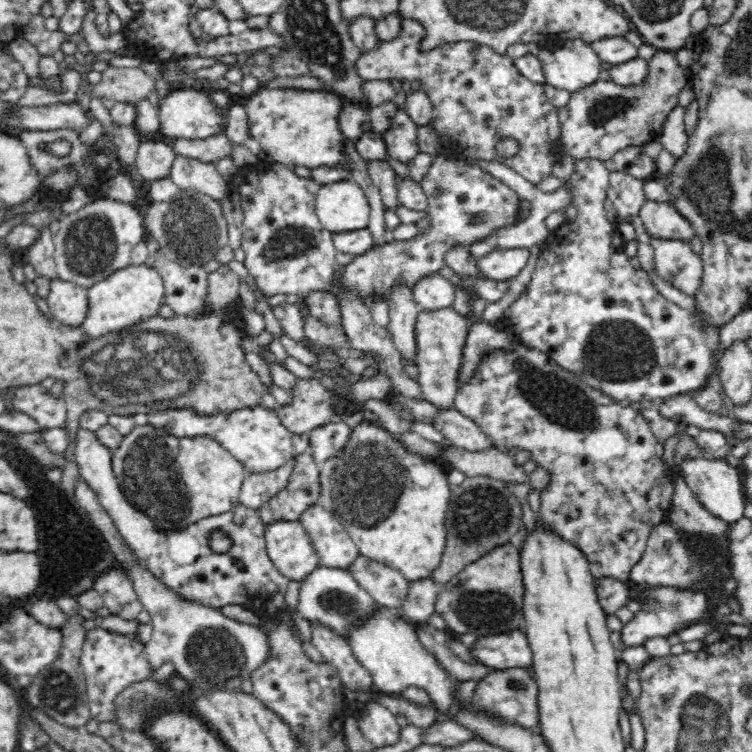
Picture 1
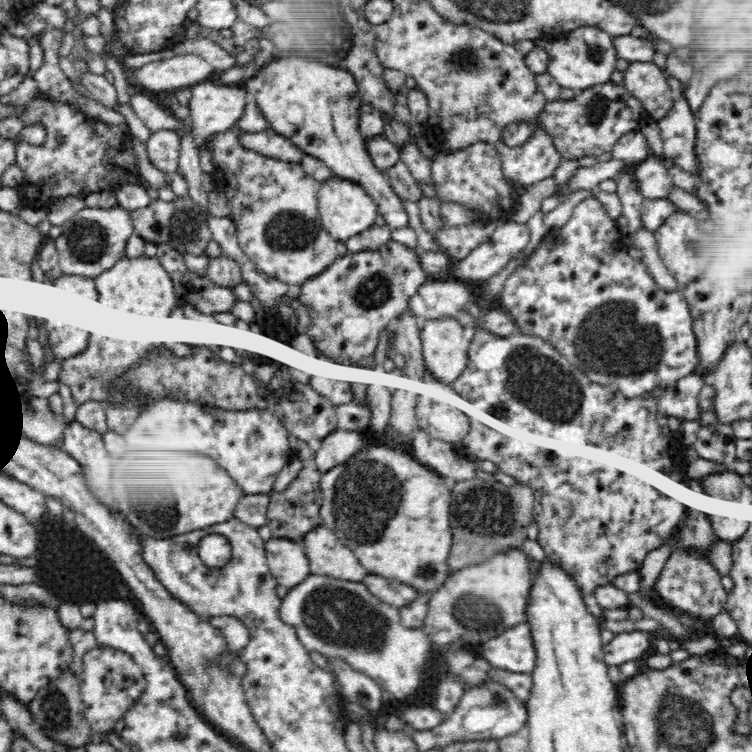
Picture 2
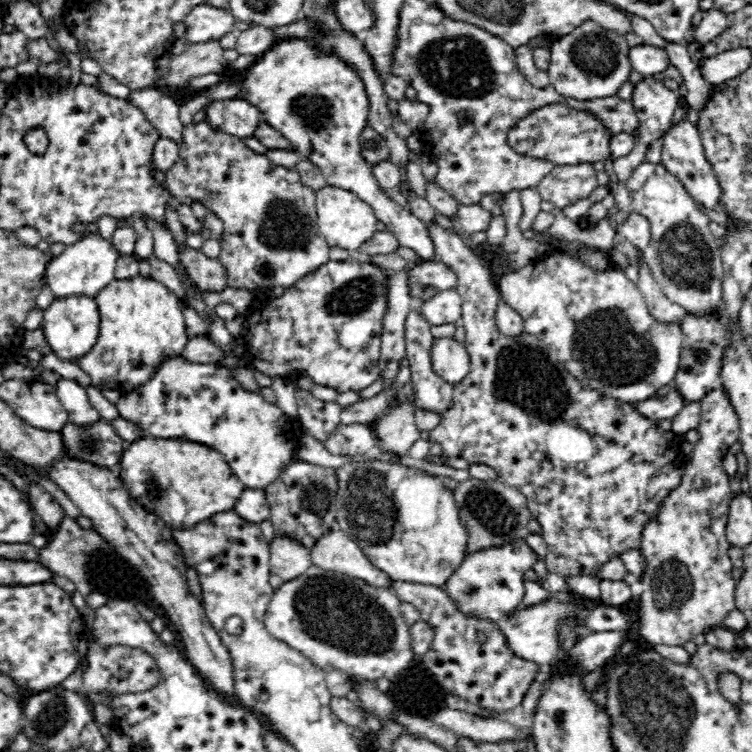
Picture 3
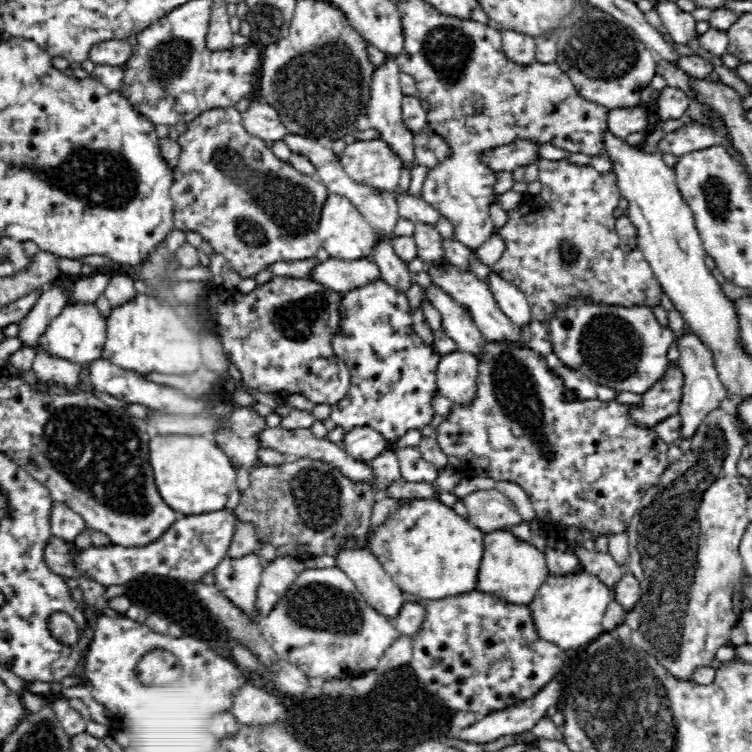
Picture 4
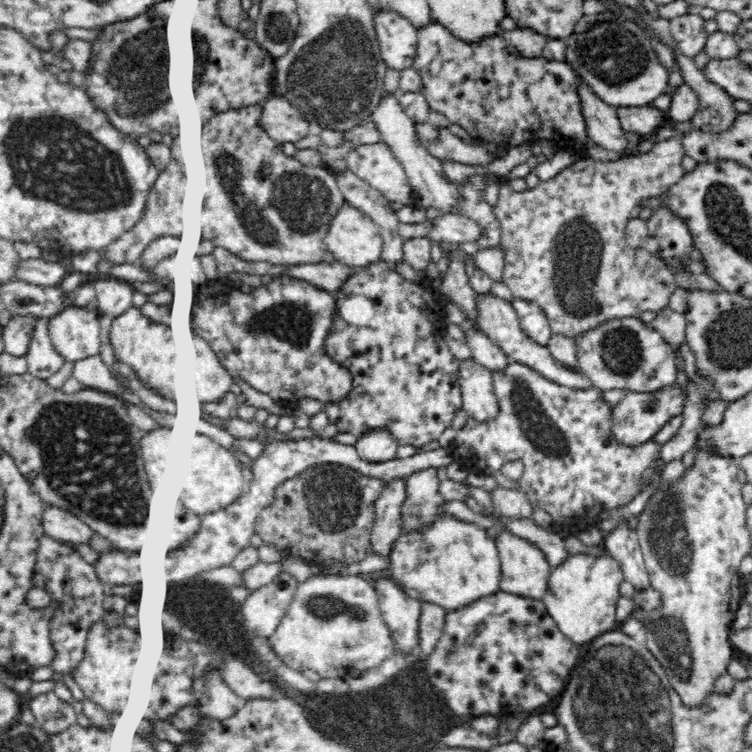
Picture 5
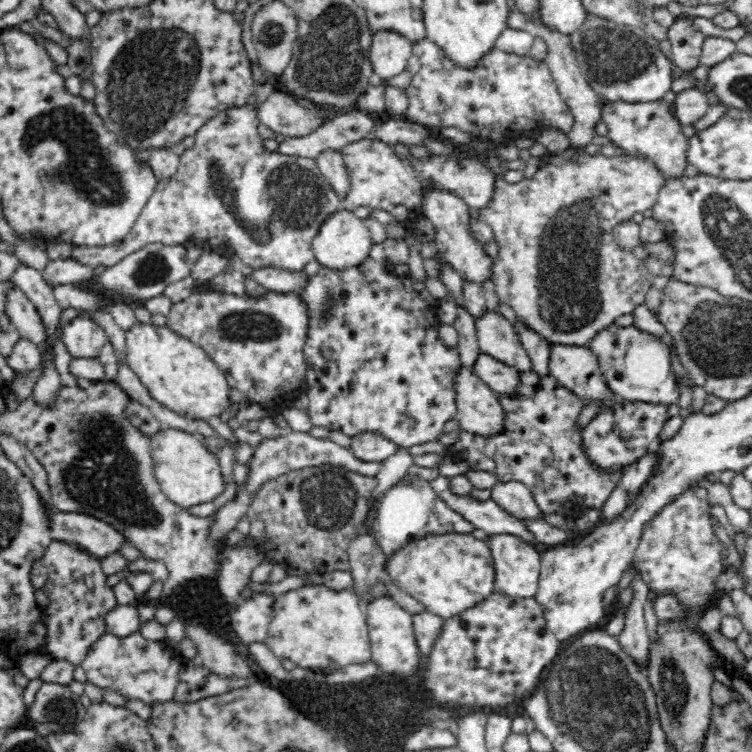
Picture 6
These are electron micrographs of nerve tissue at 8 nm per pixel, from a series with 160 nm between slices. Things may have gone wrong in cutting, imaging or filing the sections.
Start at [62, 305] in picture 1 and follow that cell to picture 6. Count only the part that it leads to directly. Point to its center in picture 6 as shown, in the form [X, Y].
[84, 338]

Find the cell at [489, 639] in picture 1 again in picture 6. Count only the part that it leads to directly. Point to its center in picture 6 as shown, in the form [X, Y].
[574, 577]

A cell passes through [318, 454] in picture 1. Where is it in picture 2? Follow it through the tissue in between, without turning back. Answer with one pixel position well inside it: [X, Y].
[340, 447]

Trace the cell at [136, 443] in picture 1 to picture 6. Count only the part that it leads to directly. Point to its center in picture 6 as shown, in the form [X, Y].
[190, 474]

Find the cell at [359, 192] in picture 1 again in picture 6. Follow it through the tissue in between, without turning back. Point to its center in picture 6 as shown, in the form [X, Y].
[343, 242]

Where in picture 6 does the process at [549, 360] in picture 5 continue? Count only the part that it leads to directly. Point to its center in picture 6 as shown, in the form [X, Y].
[498, 338]

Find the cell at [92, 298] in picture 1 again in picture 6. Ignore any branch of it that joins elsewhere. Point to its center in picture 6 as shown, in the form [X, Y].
[177, 372]

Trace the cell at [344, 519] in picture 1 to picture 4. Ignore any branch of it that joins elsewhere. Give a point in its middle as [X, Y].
[428, 550]

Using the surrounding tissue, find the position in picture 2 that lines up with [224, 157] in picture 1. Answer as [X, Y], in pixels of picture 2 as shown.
[227, 147]

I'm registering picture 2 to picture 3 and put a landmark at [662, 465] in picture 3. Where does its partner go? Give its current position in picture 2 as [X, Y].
[664, 459]

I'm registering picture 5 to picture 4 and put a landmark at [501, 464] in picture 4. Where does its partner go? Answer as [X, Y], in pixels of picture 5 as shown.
[509, 465]

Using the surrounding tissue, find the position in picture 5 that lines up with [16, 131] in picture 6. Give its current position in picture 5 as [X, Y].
[4, 130]

